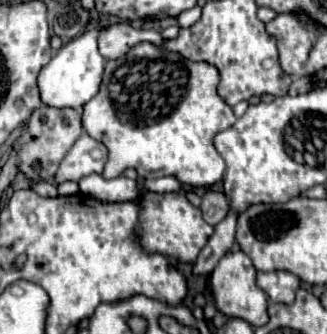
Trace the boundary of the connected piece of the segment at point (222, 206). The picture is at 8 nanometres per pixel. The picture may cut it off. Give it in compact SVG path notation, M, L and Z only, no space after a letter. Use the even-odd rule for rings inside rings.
M206 191L202 195L202 203L200 203L204 221L210 225L218 225L226 215L228 215L228 199L224 197L224 193L220 191Z

